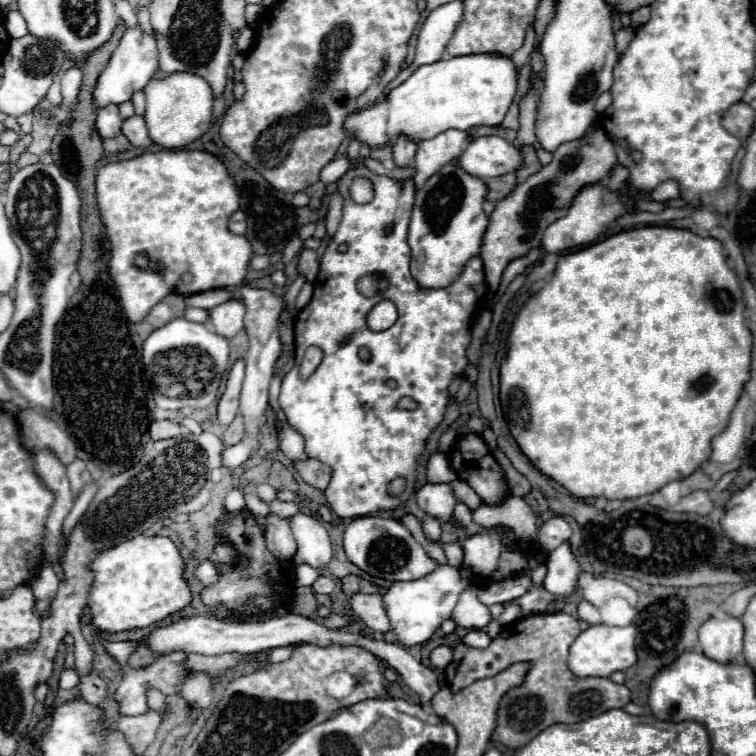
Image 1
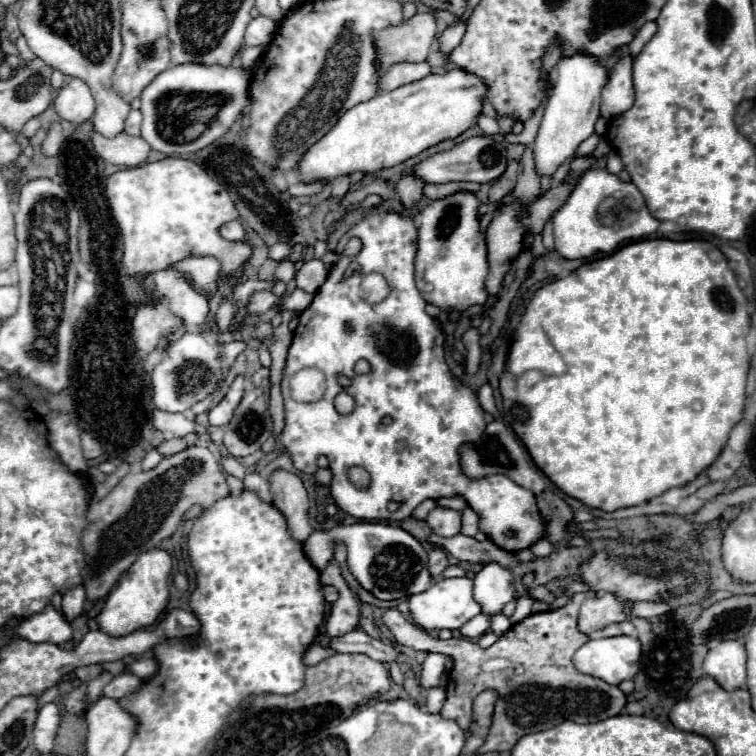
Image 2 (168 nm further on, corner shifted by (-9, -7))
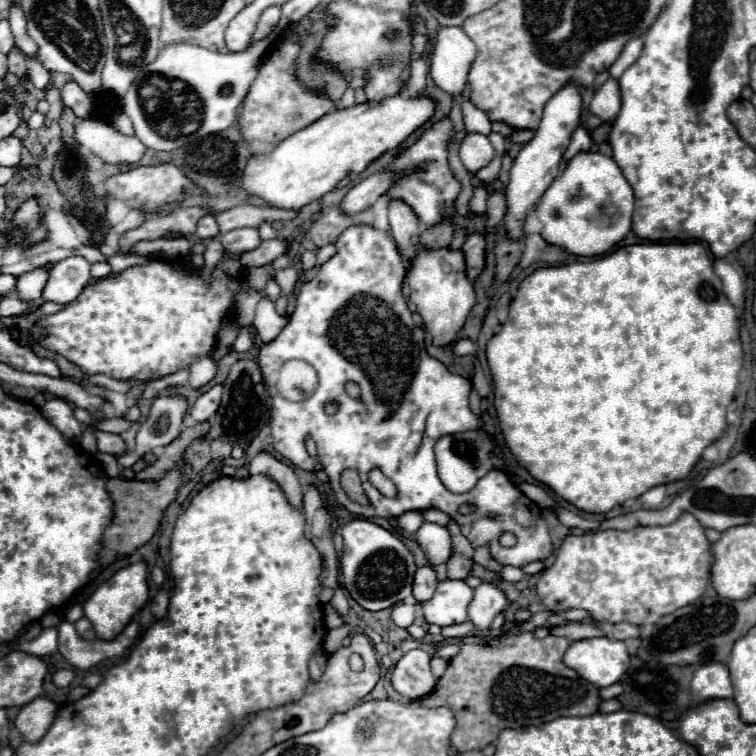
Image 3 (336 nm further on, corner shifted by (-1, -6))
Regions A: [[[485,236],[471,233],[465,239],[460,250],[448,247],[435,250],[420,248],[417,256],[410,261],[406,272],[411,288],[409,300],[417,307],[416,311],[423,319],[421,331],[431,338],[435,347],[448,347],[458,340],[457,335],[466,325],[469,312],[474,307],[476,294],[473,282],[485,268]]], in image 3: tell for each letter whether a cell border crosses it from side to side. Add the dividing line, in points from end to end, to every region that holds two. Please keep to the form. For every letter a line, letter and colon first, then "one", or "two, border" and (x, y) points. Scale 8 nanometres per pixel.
A: two, border (460, 250), (464, 259), (464, 274), (472, 282)

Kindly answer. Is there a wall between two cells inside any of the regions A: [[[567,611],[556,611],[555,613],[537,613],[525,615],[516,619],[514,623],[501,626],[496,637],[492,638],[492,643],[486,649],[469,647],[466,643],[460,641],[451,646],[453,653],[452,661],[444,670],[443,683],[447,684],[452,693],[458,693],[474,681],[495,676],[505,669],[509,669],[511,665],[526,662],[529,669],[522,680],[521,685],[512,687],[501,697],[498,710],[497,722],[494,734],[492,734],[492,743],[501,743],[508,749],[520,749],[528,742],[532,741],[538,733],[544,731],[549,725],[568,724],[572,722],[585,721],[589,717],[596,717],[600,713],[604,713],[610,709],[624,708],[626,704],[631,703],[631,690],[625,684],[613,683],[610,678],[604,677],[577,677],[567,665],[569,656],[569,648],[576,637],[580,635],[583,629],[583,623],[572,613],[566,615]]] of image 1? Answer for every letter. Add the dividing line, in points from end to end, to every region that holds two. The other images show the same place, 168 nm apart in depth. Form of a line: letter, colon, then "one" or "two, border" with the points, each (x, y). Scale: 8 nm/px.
A: one

